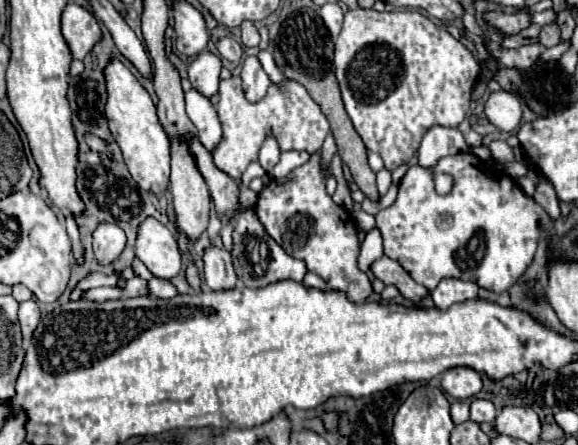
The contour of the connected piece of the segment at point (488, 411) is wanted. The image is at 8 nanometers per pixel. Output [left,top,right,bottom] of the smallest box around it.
[471,399,497,423]

